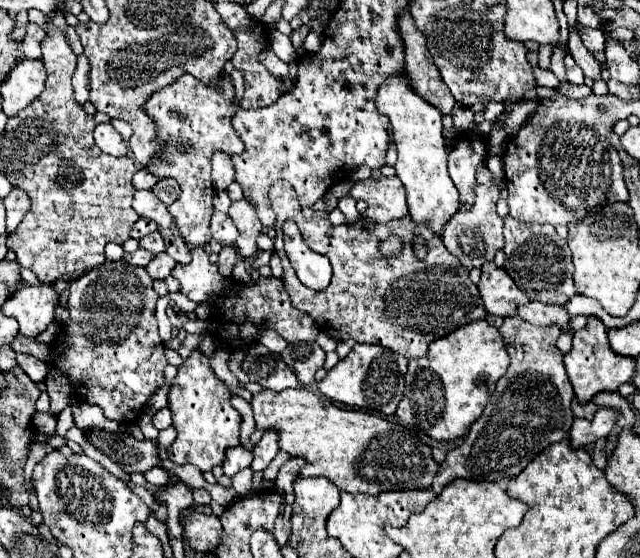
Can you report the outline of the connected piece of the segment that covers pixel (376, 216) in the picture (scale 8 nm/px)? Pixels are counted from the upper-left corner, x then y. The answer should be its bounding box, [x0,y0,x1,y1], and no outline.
[350,176,408,224]

